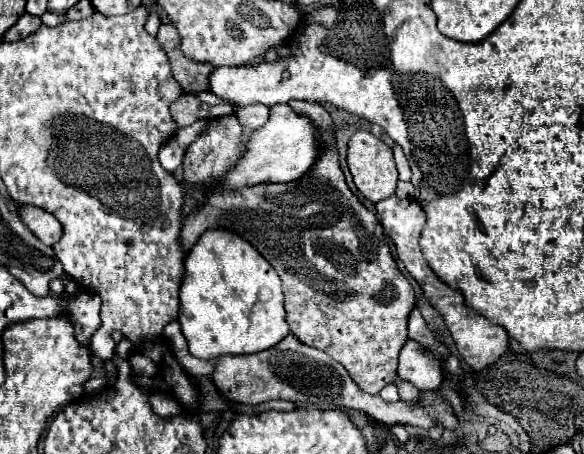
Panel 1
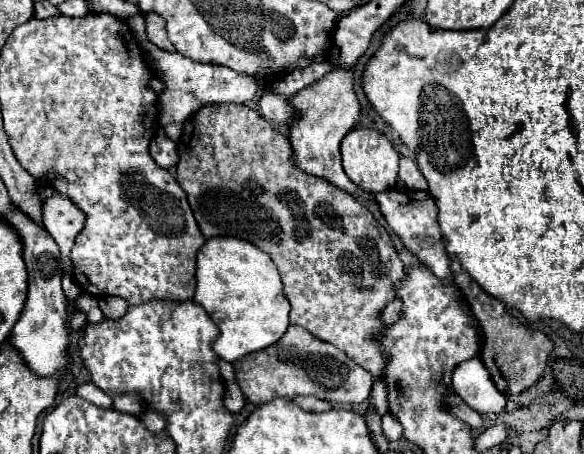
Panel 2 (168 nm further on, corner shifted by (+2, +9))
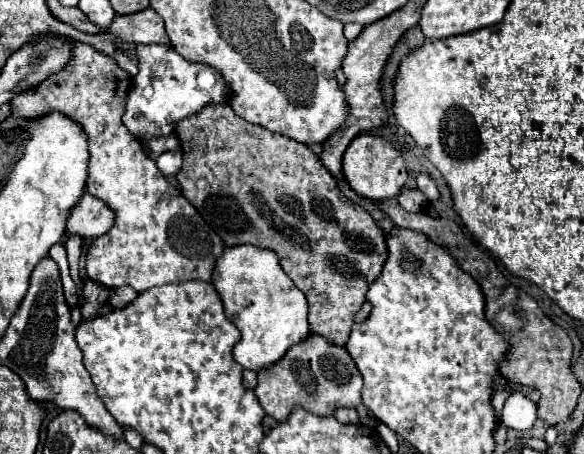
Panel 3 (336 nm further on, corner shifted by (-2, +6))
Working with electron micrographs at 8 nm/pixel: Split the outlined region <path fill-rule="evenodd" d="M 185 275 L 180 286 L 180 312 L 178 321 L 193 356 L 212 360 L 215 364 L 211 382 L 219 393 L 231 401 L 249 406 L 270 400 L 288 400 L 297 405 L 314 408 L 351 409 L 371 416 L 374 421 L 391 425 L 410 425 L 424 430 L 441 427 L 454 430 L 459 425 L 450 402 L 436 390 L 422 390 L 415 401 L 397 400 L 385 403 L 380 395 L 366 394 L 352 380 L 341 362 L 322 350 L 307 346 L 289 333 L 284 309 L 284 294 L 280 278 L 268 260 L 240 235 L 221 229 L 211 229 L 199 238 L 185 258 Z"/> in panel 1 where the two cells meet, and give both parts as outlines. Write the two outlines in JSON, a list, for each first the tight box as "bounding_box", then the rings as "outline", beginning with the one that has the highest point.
[{"bounding_box":[177,229,288,361],"outline":[[[221,229],[207,231],[188,251],[184,267],[177,319],[196,358],[214,361],[220,356],[256,354],[288,336],[280,278],[268,260],[240,235]]]},{"bounding_box":[211,333,459,430],"outline":[[[289,333],[276,346],[260,353],[241,356],[220,356],[215,364],[211,382],[219,393],[231,401],[249,406],[262,404],[270,400],[288,400],[297,405],[314,408],[351,409],[356,413],[371,416],[374,421],[391,425],[410,425],[424,430],[441,427],[442,430],[454,430],[459,425],[450,402],[436,390],[422,390],[415,401],[397,400],[385,403],[380,395],[366,394],[352,380],[341,362],[334,360],[322,350],[307,346]]]}]

